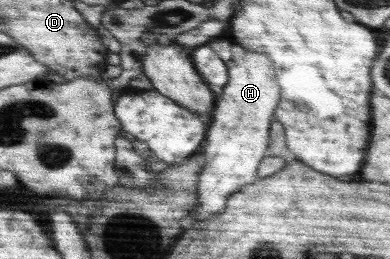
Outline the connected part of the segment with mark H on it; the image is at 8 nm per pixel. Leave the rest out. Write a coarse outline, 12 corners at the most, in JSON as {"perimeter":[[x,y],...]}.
{"perimeter":[[263,54],[232,58],[194,221],[255,182],[280,98]]}

